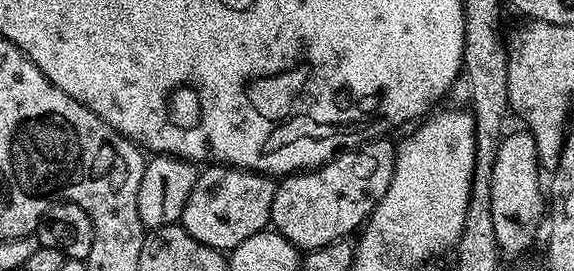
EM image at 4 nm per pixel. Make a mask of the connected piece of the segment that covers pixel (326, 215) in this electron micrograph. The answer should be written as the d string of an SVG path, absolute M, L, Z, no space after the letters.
M376 138L336 153L332 161L321 166L286 175L275 188L270 225L301 252L320 250L354 235L393 180L397 146L387 141L391 140Z

